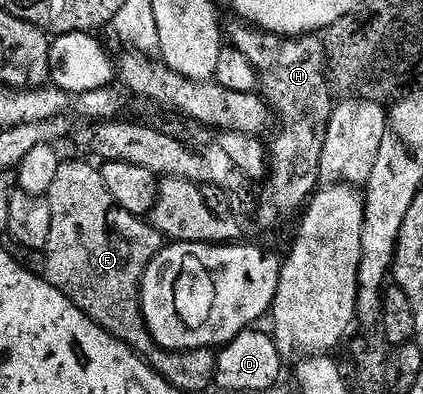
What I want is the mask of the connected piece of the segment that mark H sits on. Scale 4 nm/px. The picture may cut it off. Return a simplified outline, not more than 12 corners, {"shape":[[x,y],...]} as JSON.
{"shape":[[245,21],[230,48],[253,63],[277,118],[260,227],[320,188],[337,101],[322,36],[279,37]]}

